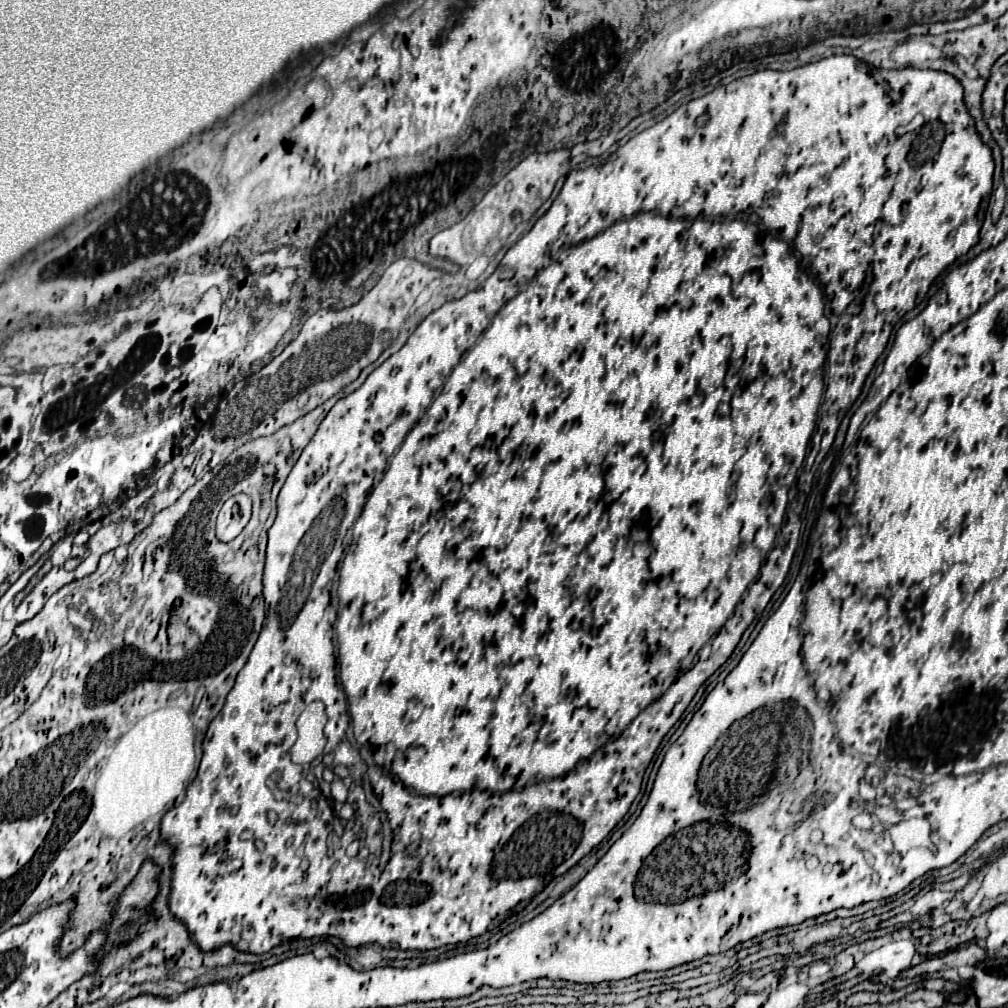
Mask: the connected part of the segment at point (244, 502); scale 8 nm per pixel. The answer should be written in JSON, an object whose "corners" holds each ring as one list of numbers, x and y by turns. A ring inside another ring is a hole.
{"corners":[[236,494,222,506,216,519,216,538,232,542,251,518,252,501,246,494]]}

